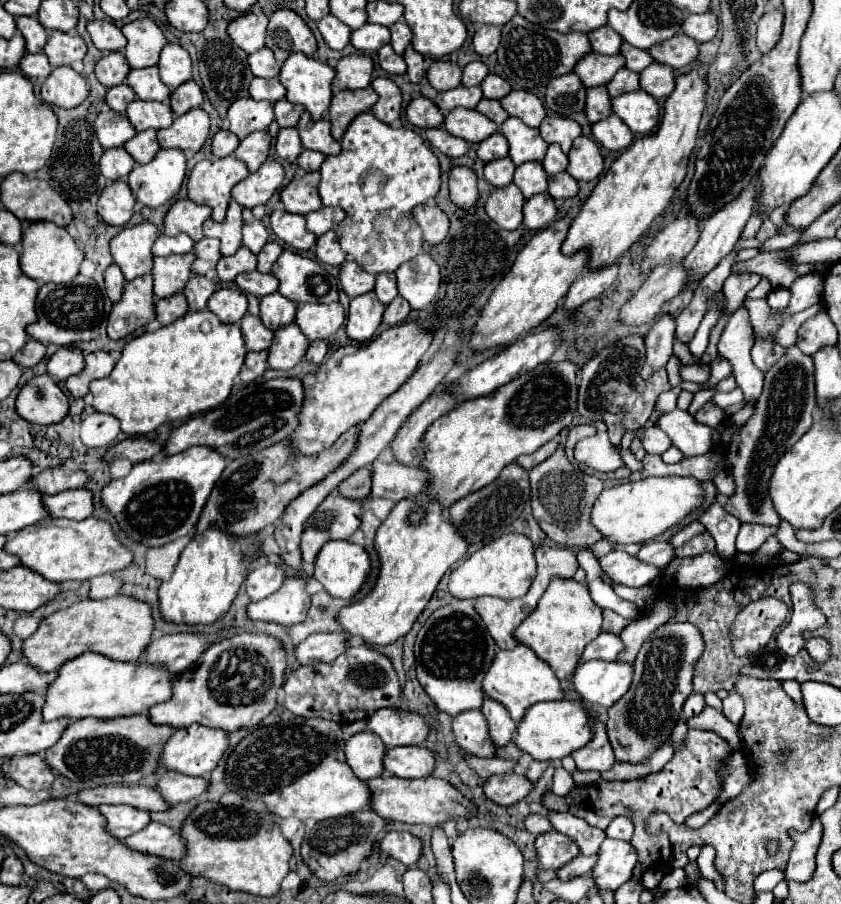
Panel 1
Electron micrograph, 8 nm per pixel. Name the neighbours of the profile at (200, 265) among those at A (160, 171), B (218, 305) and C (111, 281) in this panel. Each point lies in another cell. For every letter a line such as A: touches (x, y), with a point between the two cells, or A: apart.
A: apart
B: apart
C: apart

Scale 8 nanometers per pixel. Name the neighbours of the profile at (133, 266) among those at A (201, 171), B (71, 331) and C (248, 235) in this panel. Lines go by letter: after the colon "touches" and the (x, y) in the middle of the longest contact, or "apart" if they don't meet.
A: apart
B: apart
C: apart

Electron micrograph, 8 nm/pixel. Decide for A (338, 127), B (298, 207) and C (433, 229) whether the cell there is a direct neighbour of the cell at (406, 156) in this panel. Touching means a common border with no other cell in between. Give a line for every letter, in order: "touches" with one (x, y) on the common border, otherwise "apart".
A: touches (350, 122)
B: touches (318, 188)
C: touches (422, 204)

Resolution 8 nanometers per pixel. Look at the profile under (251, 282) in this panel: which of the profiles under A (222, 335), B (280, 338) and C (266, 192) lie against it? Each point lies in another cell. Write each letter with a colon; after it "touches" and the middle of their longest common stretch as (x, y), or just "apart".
A: apart
B: apart
C: apart

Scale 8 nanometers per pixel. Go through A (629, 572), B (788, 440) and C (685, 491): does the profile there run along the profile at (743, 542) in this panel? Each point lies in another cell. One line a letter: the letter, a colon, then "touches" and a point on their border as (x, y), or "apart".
A: apart
B: touches (759, 523)
C: apart

